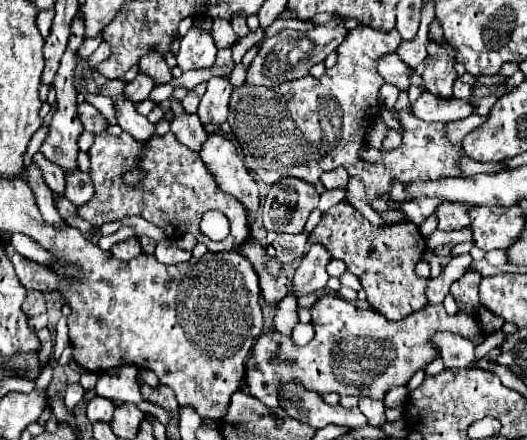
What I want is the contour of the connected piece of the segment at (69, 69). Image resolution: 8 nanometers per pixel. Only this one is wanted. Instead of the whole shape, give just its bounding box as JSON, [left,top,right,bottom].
[41,16,85,172]

